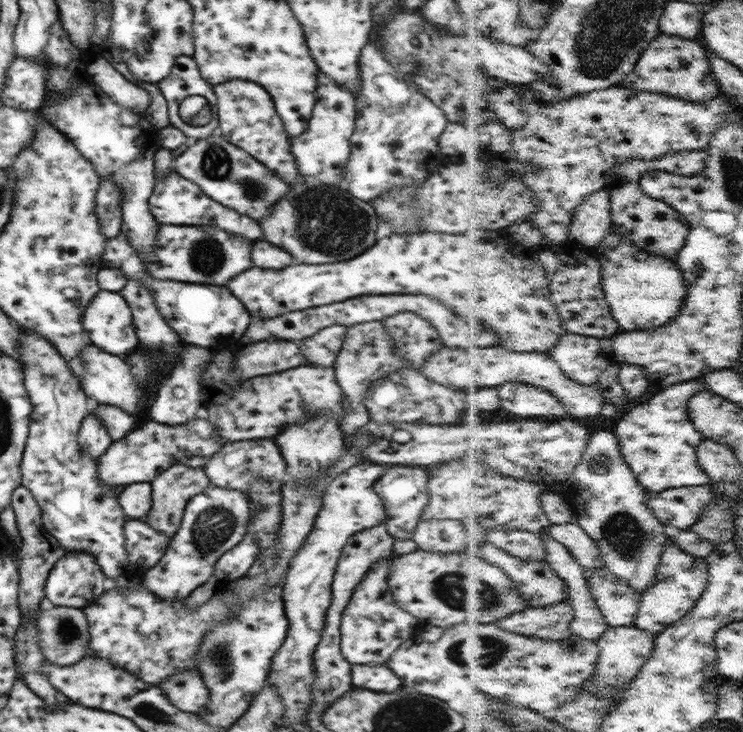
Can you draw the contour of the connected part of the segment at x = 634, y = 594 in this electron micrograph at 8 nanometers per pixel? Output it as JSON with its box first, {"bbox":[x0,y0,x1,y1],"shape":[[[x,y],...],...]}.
{"bbox":[588,566,643,626],"shape":[[[606,566],[588,578],[594,596],[611,626],[634,625],[641,611],[643,594]]]}

